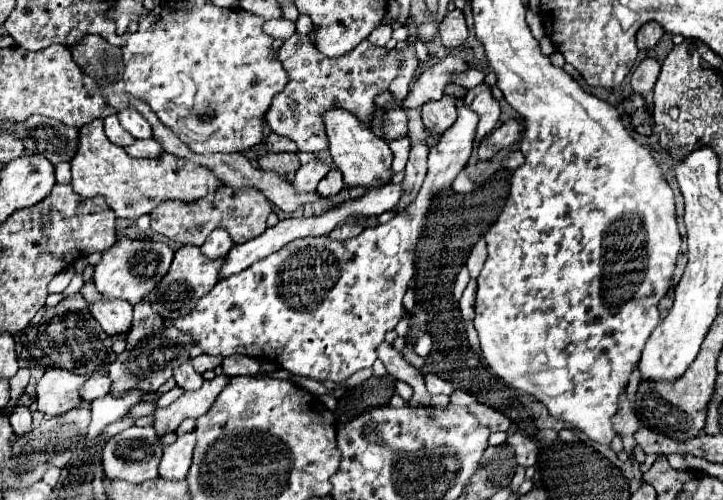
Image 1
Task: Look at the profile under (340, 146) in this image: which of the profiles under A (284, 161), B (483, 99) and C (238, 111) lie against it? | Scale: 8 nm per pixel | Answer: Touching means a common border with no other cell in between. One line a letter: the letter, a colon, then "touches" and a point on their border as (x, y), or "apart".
A: apart
B: apart
C: apart

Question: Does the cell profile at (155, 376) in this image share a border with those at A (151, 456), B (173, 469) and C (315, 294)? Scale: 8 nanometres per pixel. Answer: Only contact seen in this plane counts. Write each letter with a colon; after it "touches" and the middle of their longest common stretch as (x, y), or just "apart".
A: apart
B: apart
C: touches (184, 331)

